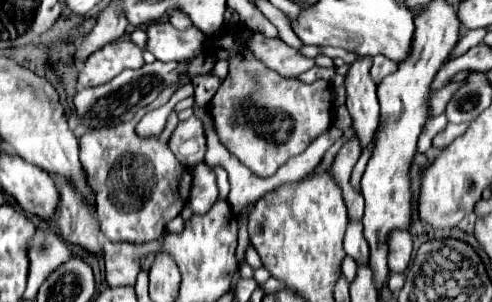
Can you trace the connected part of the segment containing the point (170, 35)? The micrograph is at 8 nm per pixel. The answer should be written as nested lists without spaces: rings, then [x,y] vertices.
[[[169,21],[151,23],[147,27],[147,51],[159,61],[183,61],[197,53],[203,53],[205,35],[191,27],[187,31],[177,31]]]

